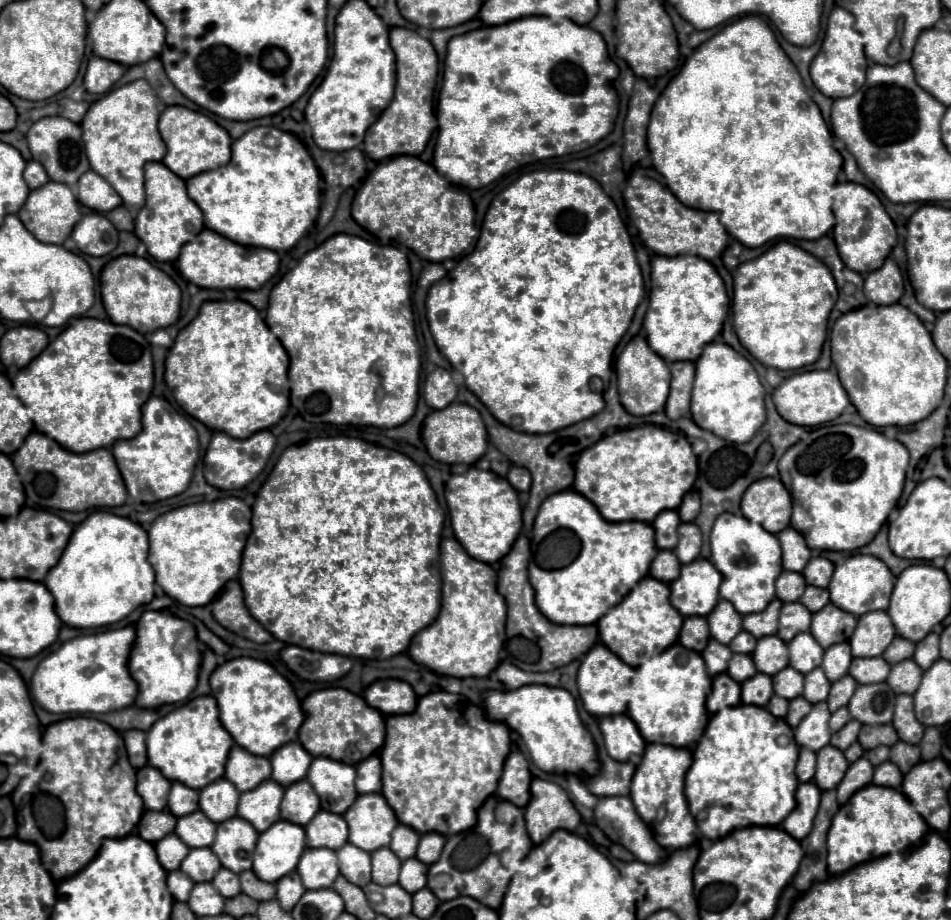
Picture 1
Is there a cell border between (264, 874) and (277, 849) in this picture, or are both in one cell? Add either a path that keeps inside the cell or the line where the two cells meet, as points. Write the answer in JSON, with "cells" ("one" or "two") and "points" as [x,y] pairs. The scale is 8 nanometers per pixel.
{"cells":"one","points":[[267,861]]}

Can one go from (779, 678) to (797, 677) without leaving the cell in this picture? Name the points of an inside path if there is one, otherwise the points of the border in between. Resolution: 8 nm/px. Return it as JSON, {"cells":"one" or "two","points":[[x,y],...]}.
{"cells":"one","points":[[788,678]]}

